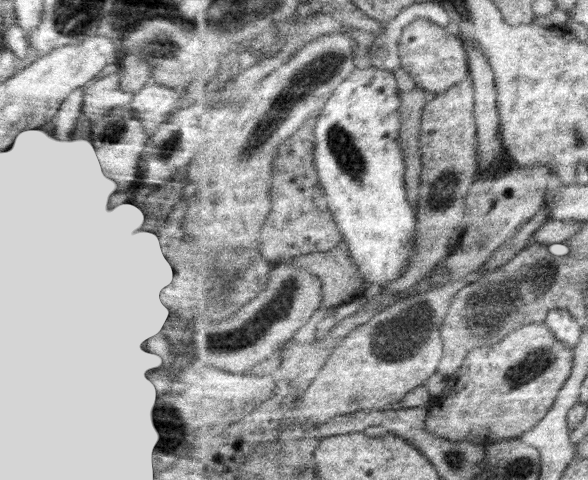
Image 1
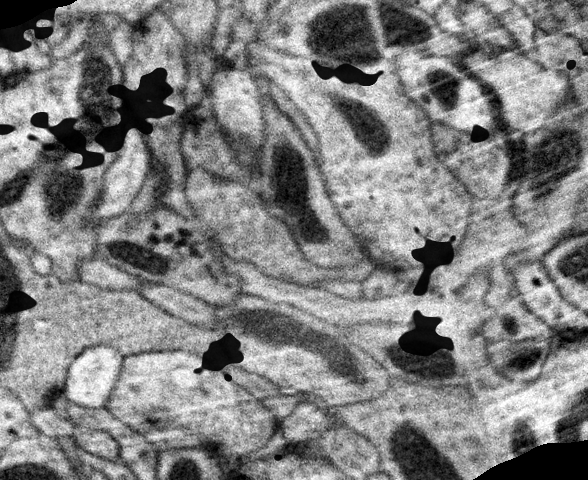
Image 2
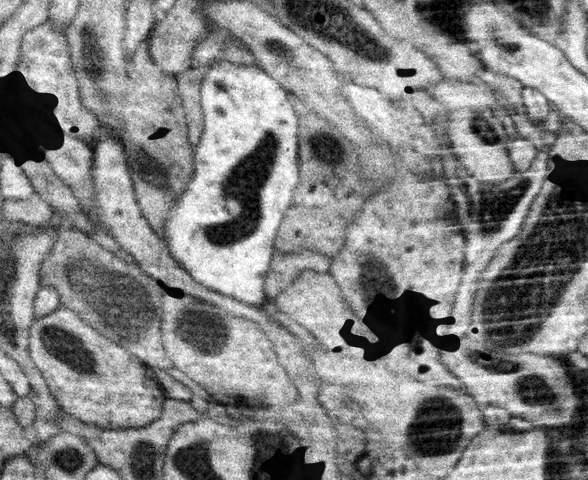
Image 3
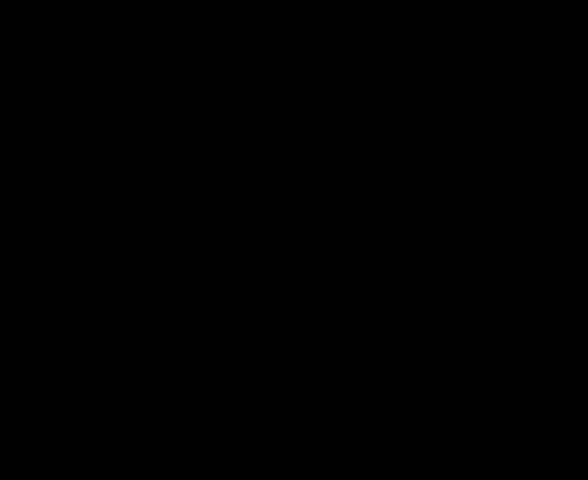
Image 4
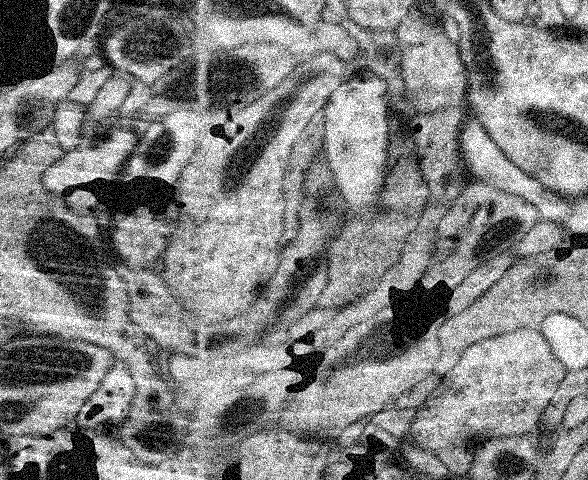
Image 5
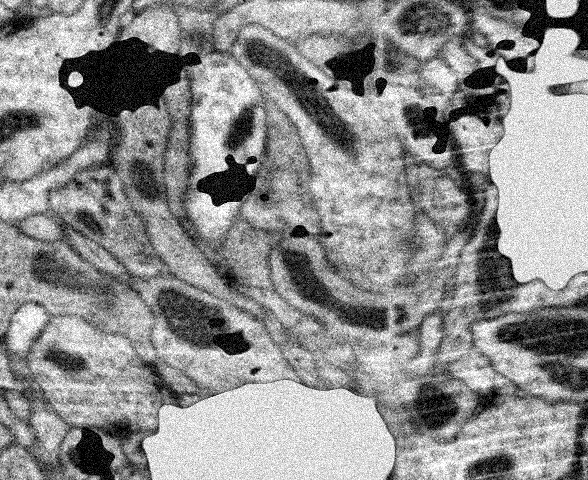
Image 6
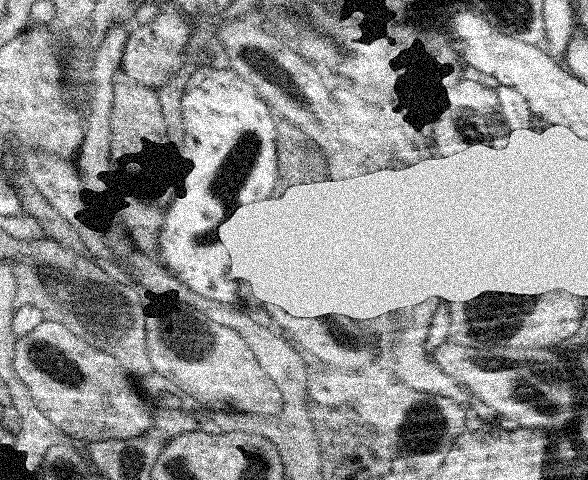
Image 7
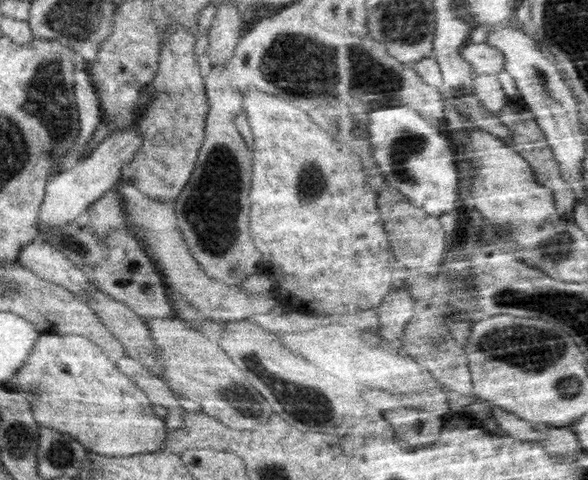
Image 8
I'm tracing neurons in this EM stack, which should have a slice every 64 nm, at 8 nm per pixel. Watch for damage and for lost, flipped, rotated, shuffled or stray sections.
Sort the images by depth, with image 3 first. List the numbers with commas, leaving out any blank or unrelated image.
3, 7, 1, 6, 5, 2, 8

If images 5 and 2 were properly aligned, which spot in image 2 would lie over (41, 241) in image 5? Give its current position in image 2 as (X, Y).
(574, 139)

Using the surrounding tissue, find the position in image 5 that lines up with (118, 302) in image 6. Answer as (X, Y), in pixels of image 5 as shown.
(473, 314)

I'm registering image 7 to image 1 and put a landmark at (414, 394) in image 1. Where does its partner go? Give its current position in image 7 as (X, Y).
(173, 394)

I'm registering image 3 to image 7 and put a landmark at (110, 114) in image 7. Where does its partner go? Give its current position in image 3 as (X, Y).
(131, 105)

